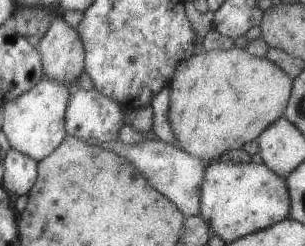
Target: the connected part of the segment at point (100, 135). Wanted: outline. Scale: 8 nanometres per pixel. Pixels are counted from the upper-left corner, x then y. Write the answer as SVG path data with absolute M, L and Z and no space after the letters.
M73 89L66 114L65 131L82 140L113 141L124 125L125 109L98 89Z

